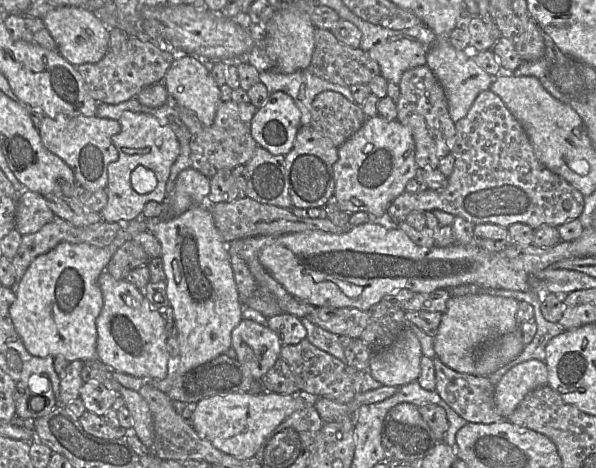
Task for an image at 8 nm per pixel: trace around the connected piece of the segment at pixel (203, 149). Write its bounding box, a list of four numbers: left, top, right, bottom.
[172,102,258,177]

